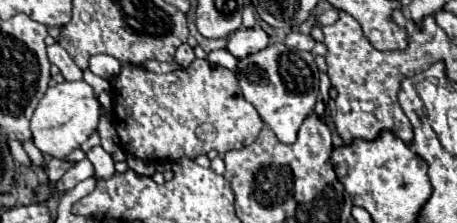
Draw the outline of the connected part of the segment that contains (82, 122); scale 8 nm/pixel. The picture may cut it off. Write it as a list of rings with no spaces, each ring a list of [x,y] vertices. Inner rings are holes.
[[[62,81],[54,87],[48,87],[44,97],[40,99],[32,119],[30,119],[30,131],[32,131],[32,143],[48,157],[66,157],[74,149],[78,149],[98,127],[100,119],[100,103],[92,93],[92,87],[86,81]]]

